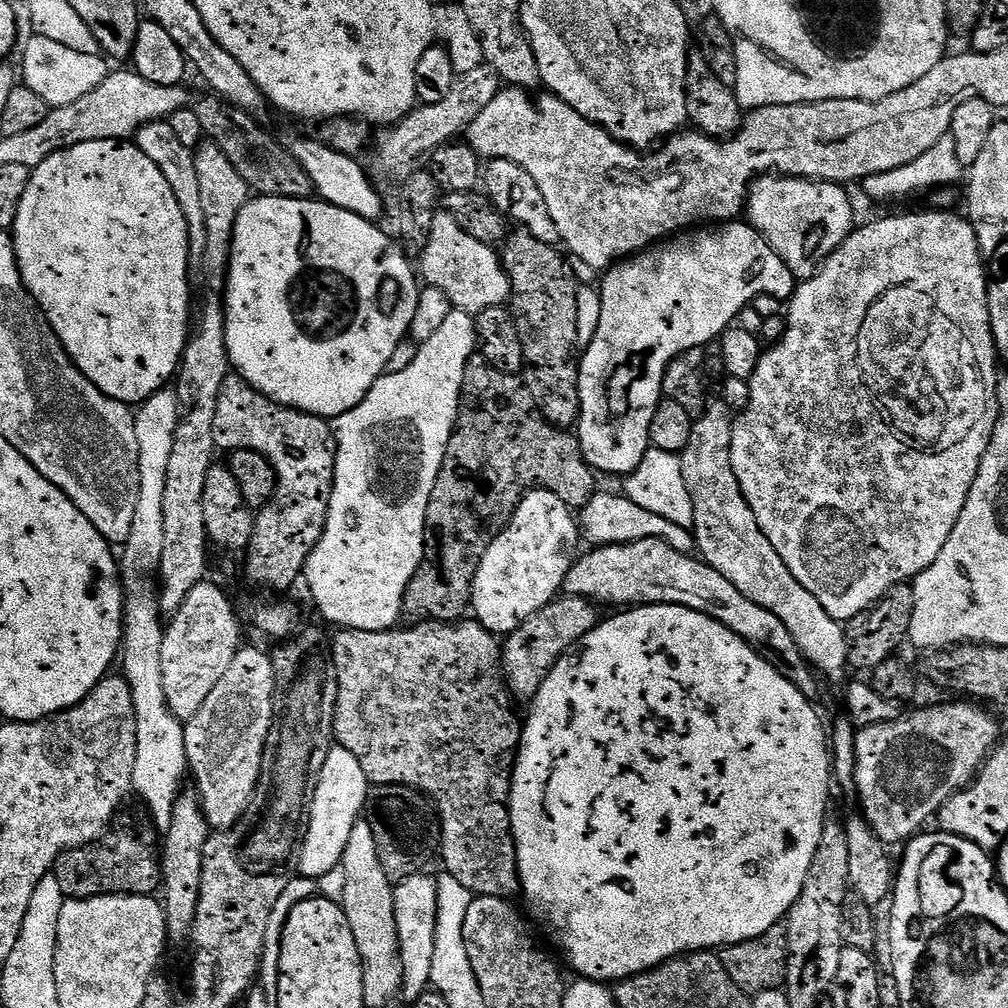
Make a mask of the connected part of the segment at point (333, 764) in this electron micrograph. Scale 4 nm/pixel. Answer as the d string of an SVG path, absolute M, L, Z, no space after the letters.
M334 746L330 754L326 754L326 766L322 766L322 774L316 783L312 807L308 810L308 826L298 849L301 877L319 881L320 877L342 863L346 842L350 842L354 826L361 823L369 791L370 785L362 766L358 766L358 758L354 758L350 750Z

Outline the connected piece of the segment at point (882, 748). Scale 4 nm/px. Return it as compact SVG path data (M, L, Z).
M960 702L964 704L936 704L933 708L920 708L917 712L901 715L899 720L891 720L885 724L871 724L865 728L859 729L856 734L856 782L854 785L854 792L860 795L860 808L868 825L871 826L876 832L876 836L883 840L889 846L903 845L905 842L912 839L925 827L924 824L928 819L935 817L944 803L950 799L954 794L958 794L964 788L975 780L976 775L980 773L980 769L984 767L988 757L996 750L997 744L1002 739L1000 733L1000 724L987 712L987 707L981 706L976 702Z

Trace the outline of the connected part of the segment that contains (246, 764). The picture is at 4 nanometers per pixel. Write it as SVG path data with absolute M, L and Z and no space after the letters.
M241 647L226 674L214 686L202 710L184 726L190 776L196 779L200 807L216 830L236 827L248 809L260 777L262 754L276 712L276 679L272 657L260 648Z

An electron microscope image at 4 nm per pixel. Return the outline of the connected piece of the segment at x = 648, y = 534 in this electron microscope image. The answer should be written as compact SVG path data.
M604 490L597 491L596 495L590 498L587 508L579 509L578 528L583 539L585 536L590 542L589 545L592 546L629 544L646 538L658 538L674 546L674 550L679 552L692 554L697 551L696 537L689 529L674 526L674 522L658 514L650 514L650 510L642 510L642 506L630 502L630 498L626 495L617 494L615 496L614 493L604 492Z

